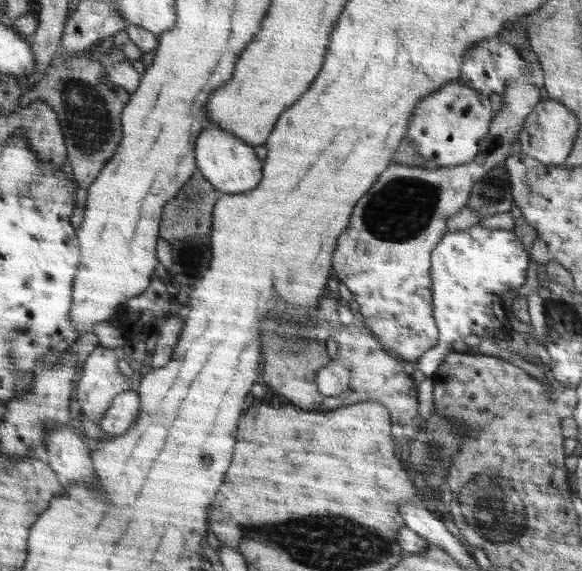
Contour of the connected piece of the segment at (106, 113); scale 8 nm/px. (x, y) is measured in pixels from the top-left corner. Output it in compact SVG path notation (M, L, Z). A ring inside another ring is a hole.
M59 52L53 56L35 91L37 97L50 105L58 115L59 125L65 133L67 164L72 167L73 181L81 191L89 191L90 185L122 141L122 112L131 94L108 79L100 63L89 61L81 55L63 58Z

